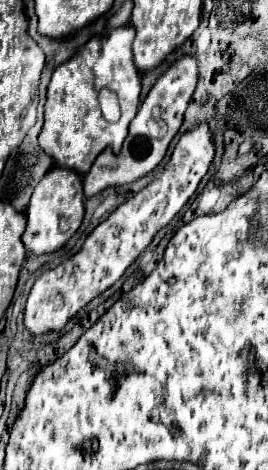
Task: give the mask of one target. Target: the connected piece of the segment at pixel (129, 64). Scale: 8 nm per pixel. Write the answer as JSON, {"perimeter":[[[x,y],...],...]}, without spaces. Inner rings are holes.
{"perimeter":[[[122,26],[108,34],[94,36],[86,46],[78,50],[76,56],[54,70],[44,106],[44,124],[38,138],[42,150],[50,158],[54,158],[58,166],[70,168],[78,174],[86,174],[96,156],[106,146],[112,146],[114,154],[120,152],[122,142],[128,136],[128,126],[134,120],[140,102],[140,72],[132,60],[132,40],[132,26]],[[100,88],[118,92],[122,114],[116,122],[104,120],[100,112]]]}

